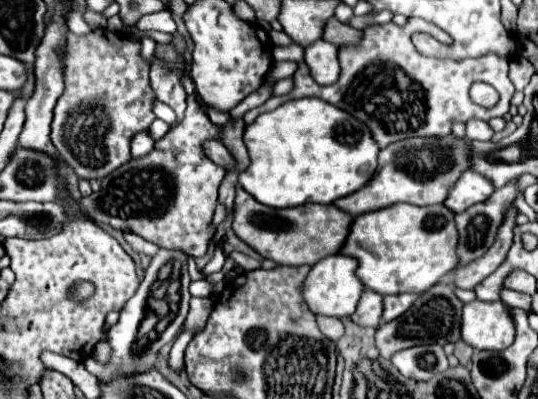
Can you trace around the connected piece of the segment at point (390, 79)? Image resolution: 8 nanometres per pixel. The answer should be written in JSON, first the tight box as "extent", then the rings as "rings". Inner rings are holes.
{"extent":[282,19,516,147],"rings":[[[408,19],[404,25],[396,25],[392,21],[386,25],[370,25],[362,31],[360,43],[339,49],[340,75],[336,83],[318,85],[310,77],[308,65],[302,61],[298,63],[298,71],[294,73],[294,89],[288,95],[282,95],[282,103],[298,97],[320,97],[348,111],[350,115],[356,115],[356,119],[368,123],[380,147],[408,137],[448,135],[452,131],[452,121],[490,121],[492,117],[502,117],[508,113],[510,99],[516,89],[508,79],[508,61],[504,57],[498,57],[494,53],[460,61],[426,57],[414,49],[414,33],[428,33],[444,45],[452,45],[452,37],[446,31],[424,19]],[[476,81],[488,83],[500,93],[500,101],[496,103],[496,107],[480,107],[468,97],[470,85]]]}

